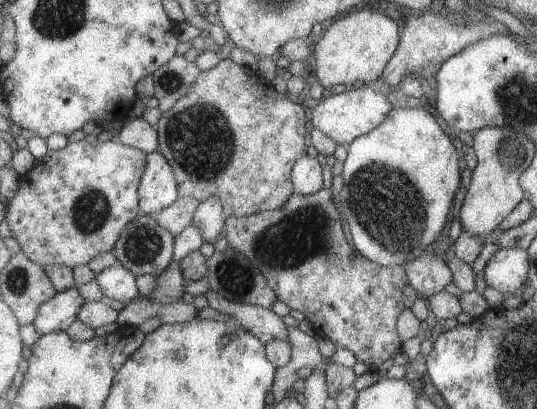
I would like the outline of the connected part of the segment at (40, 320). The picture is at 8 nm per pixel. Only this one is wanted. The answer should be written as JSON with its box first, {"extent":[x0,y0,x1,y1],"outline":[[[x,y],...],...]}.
{"extent":[33,286,87,336],"outline":[[[77,286],[57,292],[53,299],[41,305],[33,325],[40,336],[51,332],[67,331],[78,319],[85,303],[87,302],[77,291]]]}

